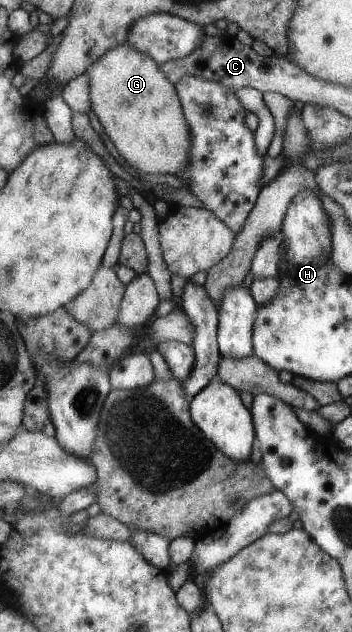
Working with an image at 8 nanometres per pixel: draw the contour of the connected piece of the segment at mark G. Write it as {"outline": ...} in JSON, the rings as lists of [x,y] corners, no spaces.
{"outline":[[[121,44],[106,49],[84,71],[88,77],[89,107],[102,123],[118,154],[144,174],[174,176],[188,165],[191,145],[187,121],[175,86],[160,71],[160,64],[146,53]]]}

